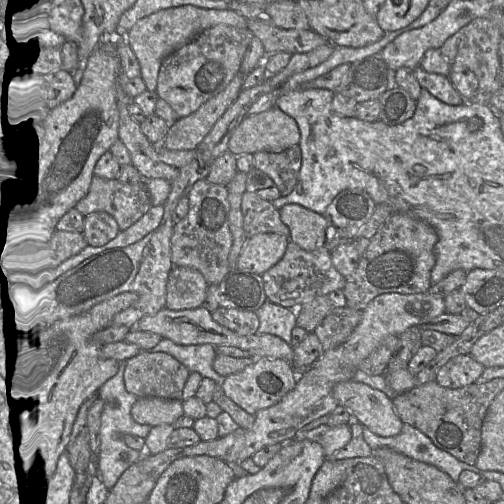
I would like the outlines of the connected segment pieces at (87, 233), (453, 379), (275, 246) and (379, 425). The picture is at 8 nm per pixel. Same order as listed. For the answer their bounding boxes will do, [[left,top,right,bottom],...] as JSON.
[[82,212,119,247],[435,354,484,388],[236,233,288,275],[333,380,404,436]]

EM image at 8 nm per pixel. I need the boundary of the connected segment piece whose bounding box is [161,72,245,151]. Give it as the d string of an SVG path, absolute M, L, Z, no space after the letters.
M240 72L237 73L219 94L190 115L178 118L169 126L161 146L170 151L194 150L235 101L241 91L244 77Z

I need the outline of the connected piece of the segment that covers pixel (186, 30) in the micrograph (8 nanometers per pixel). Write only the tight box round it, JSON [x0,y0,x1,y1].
[125,5,247,92]

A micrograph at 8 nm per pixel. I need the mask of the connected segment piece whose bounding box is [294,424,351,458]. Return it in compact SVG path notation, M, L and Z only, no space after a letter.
M322 424L309 431L298 430L294 439L310 440L320 444L324 450L325 457L329 458L350 441L350 425L329 426Z

